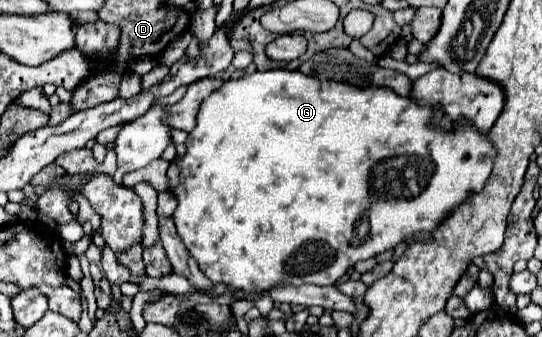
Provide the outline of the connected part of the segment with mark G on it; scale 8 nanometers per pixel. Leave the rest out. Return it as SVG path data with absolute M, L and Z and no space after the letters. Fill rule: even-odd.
M281 67L271 71L255 71L253 75L243 75L239 79L229 79L201 103L197 125L185 141L185 155L175 157L167 169L169 191L177 199L177 207L171 215L177 235L181 237L185 249L197 261L205 277L213 283L227 285L231 291L261 293L279 285L333 285L357 261L375 257L395 247L403 239L411 239L419 233L433 233L437 221L447 217L447 213L451 213L455 205L461 205L471 193L483 189L493 169L495 149L491 141L487 141L487 135L481 135L467 123L449 133L437 131L433 127L433 121L439 121L441 115L443 113L439 107L419 107L409 97L399 97L383 87L359 89L347 83L319 81L299 71L287 71Z

